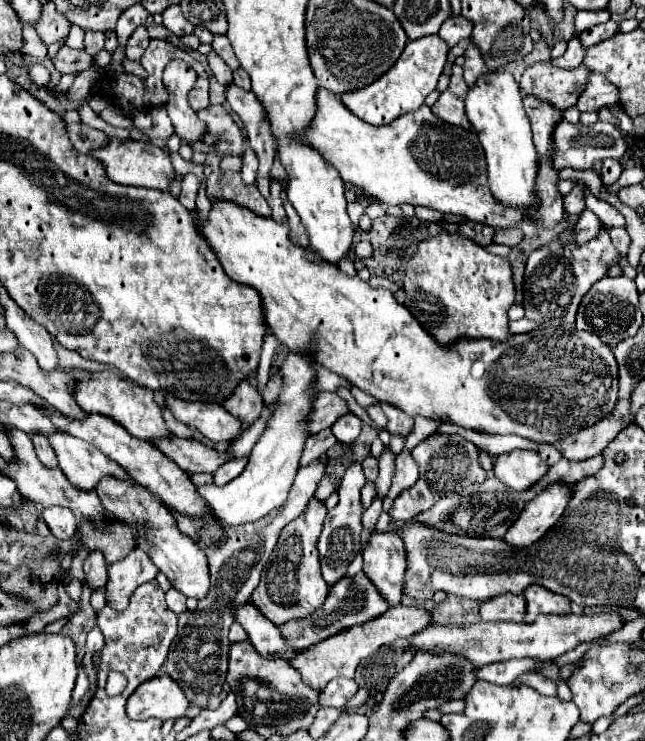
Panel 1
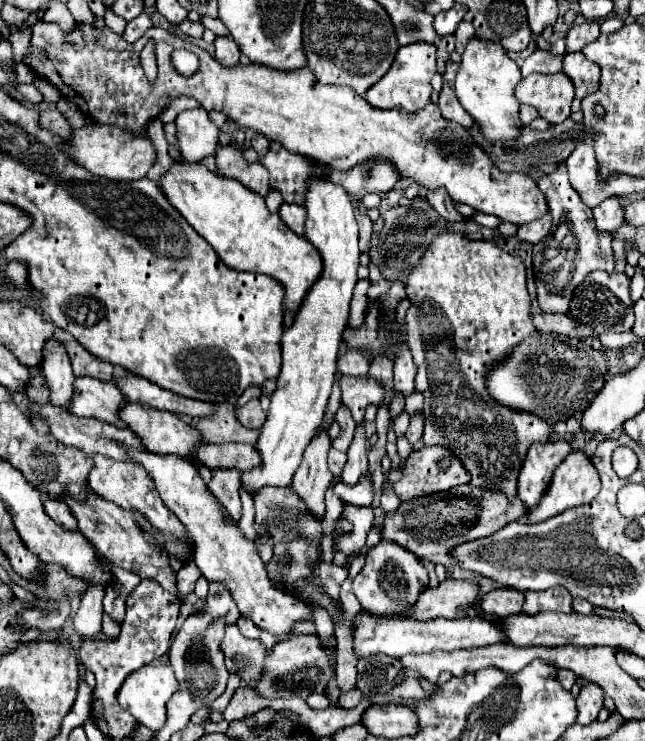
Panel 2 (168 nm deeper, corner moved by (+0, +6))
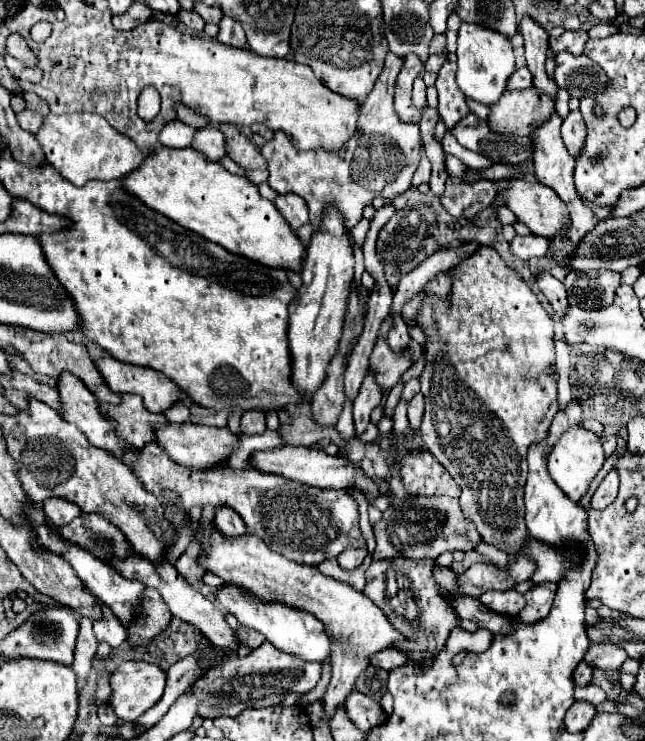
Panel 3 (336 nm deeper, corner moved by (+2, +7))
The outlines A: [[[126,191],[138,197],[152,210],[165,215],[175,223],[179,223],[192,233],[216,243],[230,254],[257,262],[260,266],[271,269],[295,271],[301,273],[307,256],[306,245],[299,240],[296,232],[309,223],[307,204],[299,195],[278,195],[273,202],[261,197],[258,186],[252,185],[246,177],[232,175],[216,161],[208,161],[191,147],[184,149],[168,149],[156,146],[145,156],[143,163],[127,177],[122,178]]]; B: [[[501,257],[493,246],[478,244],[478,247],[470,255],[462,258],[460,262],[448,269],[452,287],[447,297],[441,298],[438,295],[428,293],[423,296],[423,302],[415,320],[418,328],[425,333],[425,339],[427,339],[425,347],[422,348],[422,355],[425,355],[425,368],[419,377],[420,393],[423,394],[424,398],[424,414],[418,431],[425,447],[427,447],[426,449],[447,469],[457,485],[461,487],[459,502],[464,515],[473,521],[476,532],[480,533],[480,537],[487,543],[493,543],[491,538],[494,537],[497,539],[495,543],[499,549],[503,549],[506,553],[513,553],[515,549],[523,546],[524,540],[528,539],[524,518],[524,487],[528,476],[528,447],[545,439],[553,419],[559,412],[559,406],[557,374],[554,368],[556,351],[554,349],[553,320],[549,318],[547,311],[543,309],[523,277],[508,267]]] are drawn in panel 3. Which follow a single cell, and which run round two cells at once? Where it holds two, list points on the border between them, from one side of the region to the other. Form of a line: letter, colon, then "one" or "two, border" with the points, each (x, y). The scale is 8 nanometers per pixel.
A: two, border (273, 202), (284, 218), (284, 221), (292, 230), (296, 231)
B: one

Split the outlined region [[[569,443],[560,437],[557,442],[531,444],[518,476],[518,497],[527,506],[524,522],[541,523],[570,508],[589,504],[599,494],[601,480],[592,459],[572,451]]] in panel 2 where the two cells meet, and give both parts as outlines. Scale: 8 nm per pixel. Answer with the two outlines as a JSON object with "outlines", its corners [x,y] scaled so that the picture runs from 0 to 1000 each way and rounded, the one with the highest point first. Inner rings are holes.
{"outlines":[[[[868,590],[864,596],[823,599],[803,642],[803,671],[817,688],[839,677],[865,626],[887,610],[882,598]]],[[[887,609],[871,621],[870,626],[865,626],[854,653],[839,677],[834,683],[817,688],[817,695],[812,696],[811,703],[819,707],[839,706],[884,686],[913,680],[929,667],[930,659],[930,642],[927,642],[927,636],[921,630],[918,619],[910,618],[904,610]]]]}

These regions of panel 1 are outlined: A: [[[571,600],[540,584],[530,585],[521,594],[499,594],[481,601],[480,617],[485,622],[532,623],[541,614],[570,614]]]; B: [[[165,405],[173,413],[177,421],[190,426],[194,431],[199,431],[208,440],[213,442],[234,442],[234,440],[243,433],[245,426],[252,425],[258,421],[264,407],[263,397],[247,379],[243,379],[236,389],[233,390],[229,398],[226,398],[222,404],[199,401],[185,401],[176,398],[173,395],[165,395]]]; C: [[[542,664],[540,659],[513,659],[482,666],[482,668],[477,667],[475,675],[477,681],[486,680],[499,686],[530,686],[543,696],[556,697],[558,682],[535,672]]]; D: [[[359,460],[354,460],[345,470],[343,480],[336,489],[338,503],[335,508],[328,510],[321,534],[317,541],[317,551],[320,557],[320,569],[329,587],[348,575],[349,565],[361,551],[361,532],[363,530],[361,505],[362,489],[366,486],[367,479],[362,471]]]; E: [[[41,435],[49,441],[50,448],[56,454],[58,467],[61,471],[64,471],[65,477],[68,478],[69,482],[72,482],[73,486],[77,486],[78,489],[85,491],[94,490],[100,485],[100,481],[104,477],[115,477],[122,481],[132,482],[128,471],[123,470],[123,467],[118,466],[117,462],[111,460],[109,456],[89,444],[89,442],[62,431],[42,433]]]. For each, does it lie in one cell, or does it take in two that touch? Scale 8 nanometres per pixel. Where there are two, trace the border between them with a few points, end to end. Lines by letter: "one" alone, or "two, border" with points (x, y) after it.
A: two, border (523, 593), (522, 595), (525, 600), (524, 622)
B: two, border (222, 404), (233, 415), (244, 426)
C: two, border (534, 671), (520, 675), (512, 684)
D: one
E: one

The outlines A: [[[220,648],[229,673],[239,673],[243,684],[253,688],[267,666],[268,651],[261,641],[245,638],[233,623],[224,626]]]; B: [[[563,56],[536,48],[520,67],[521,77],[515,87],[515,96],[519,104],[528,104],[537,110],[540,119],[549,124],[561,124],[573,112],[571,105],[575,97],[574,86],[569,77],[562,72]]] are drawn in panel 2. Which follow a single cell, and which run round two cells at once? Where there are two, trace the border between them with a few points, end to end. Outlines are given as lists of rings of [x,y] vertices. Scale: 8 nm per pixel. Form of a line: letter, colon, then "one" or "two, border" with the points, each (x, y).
A: one
B: two, border (561, 72), (545, 74), (533, 72), (522, 78)

